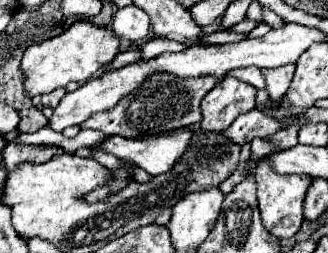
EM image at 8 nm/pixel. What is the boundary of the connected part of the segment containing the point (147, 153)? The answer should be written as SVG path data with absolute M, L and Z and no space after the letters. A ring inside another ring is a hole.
M190 130L136 139L110 136L98 148L114 154L116 158L130 158L138 162L138 166L144 168L148 174L158 176L162 172L168 172L178 162L178 158L188 150L192 136L194 132Z

